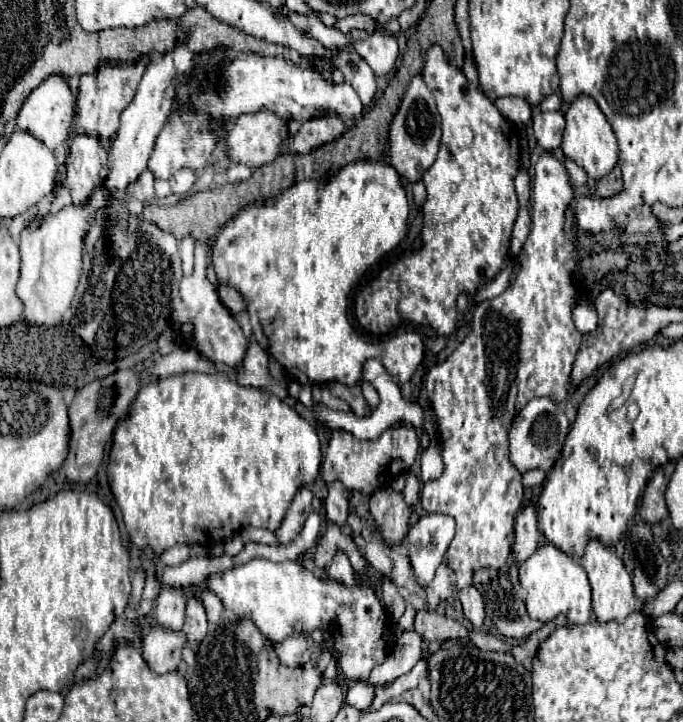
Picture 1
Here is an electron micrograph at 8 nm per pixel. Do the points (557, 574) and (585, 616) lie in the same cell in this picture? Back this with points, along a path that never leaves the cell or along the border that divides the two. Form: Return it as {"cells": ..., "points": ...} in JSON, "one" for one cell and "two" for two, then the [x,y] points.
{"cells":"one","points":[[587,596]]}

